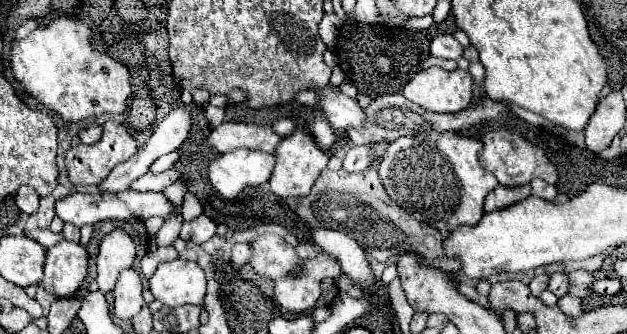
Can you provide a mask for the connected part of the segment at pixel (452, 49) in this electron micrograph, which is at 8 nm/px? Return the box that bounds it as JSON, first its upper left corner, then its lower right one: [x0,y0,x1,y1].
[430,34,462,60]

